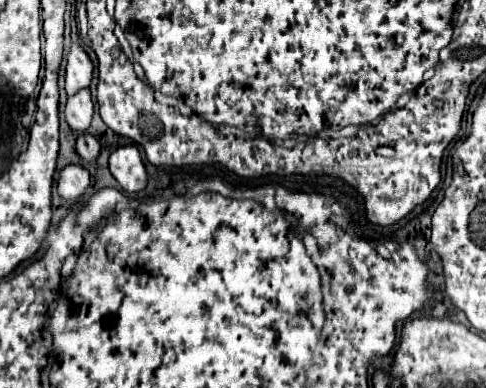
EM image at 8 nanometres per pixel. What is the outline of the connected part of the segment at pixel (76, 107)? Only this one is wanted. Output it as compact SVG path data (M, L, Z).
M81 89L79 93L67 99L65 119L73 131L85 133L91 125L91 117L93 117L93 101L89 89Z

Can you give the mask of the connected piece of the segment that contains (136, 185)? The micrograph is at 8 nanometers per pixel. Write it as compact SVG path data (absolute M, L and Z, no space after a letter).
M133 145L119 147L109 157L111 175L119 181L121 189L127 193L139 193L147 185L147 171L141 161L139 149Z

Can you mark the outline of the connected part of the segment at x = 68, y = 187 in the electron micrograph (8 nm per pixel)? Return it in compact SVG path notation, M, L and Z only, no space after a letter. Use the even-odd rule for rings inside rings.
M67 165L57 183L57 193L67 203L77 203L89 187L89 171L79 165Z

